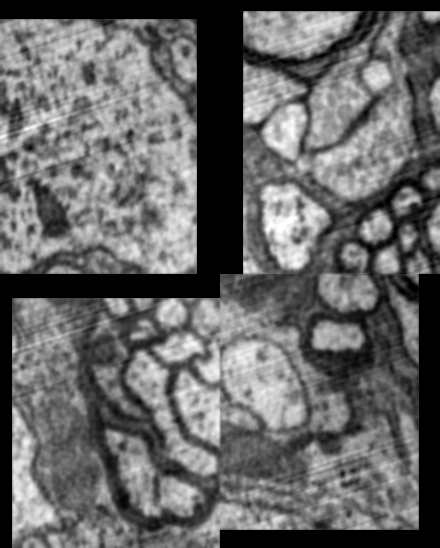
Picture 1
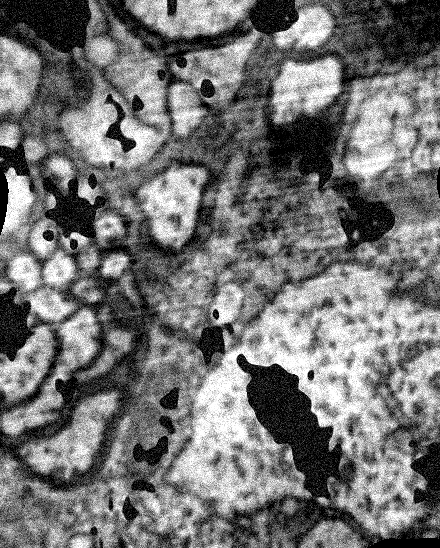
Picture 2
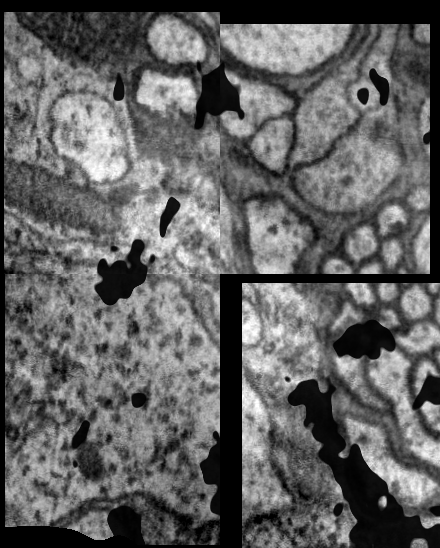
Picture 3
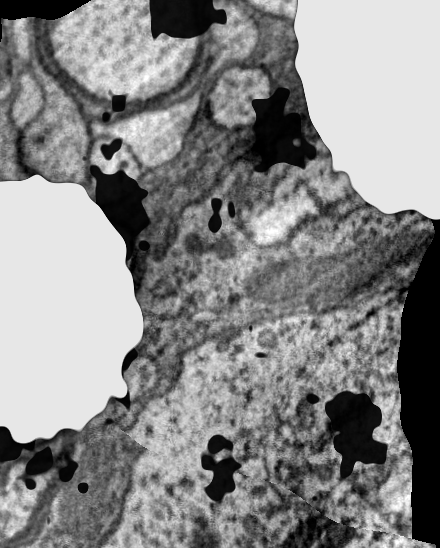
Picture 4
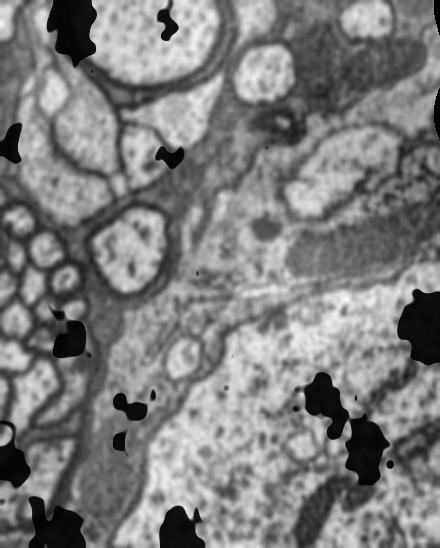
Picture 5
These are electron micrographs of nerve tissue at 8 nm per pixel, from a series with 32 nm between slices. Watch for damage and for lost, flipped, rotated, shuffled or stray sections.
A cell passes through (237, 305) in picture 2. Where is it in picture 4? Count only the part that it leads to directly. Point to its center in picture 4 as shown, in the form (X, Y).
(140, 376)

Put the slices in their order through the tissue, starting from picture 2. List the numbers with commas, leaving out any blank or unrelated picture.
2, 3, 1, 5, 4

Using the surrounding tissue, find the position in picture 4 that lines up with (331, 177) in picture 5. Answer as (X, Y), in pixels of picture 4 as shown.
(301, 205)

